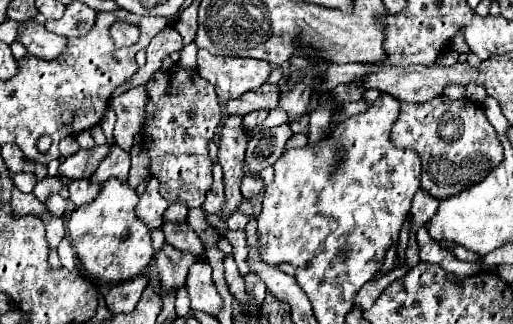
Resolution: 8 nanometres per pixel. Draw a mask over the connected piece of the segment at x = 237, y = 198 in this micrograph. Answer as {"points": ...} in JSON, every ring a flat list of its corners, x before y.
{"points":[[230,115,222,127,218,149,218,161,224,171,224,193,226,193,226,205,222,207,220,213,224,221,238,211,238,205,242,201,240,181,244,177,244,149,248,141,250,135,242,131,242,117]]}

